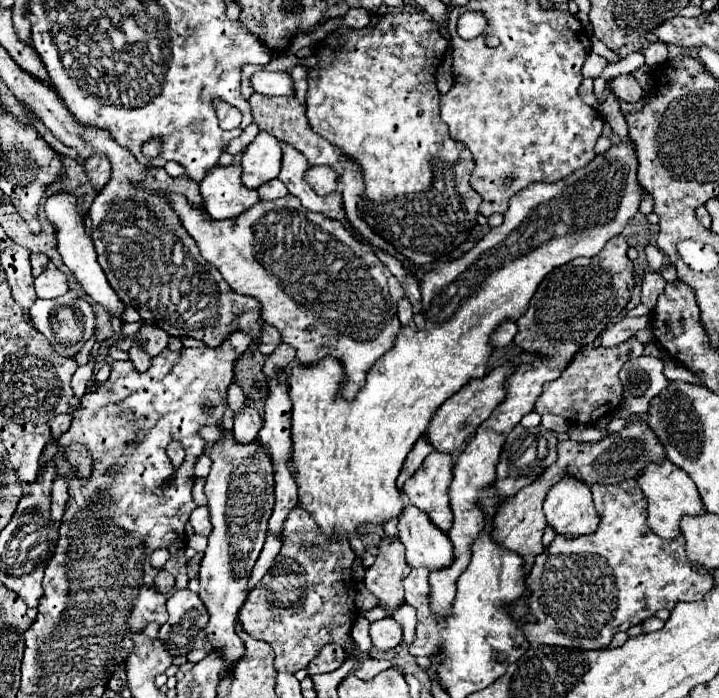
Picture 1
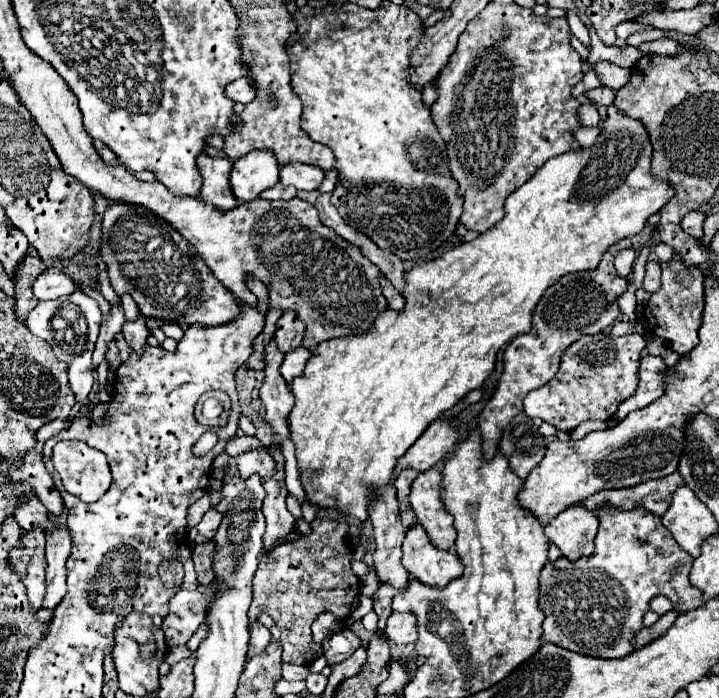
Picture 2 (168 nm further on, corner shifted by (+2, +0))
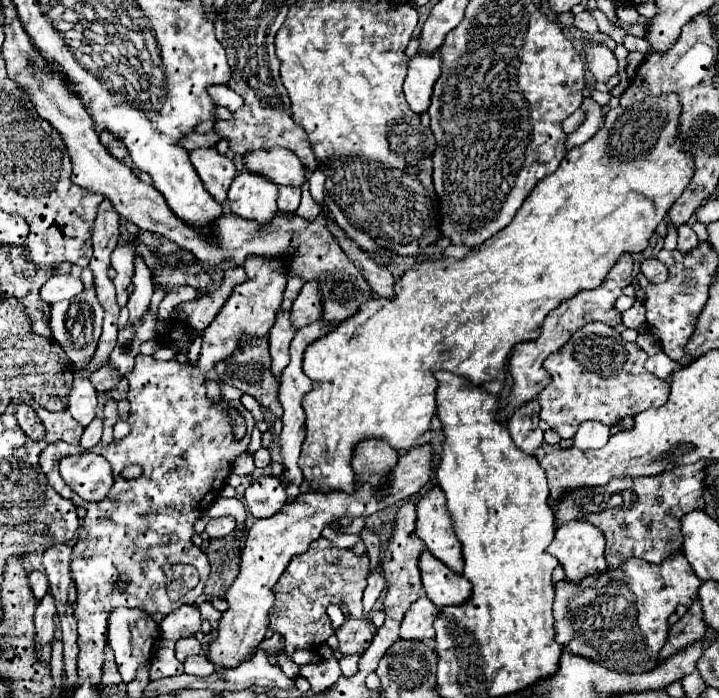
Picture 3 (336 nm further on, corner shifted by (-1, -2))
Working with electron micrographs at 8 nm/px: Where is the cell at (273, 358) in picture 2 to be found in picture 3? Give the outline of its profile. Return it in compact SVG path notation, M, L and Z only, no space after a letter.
M278 313L276 323L270 329L270 333L268 333L268 339L270 339L270 357L272 357L270 369L272 369L272 375L276 379L280 379L284 367L290 361L288 345L294 339L294 329L290 329L290 317L288 317L288 313Z

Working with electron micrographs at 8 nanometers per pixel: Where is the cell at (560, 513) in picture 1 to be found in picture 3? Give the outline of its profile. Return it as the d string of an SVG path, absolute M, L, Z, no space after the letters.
M578 519L558 525L548 553L560 561L566 571L566 579L570 581L580 581L592 573L602 573L608 567L604 559L602 531Z

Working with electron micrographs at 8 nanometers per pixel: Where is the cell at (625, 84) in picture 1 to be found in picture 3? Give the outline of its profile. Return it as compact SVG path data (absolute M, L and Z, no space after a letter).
M586 41L586 61L588 67L594 75L594 79L600 79L600 83L606 83L610 77L618 75L618 61L614 57L614 53L610 49L606 49L604 45L598 43L590 43Z

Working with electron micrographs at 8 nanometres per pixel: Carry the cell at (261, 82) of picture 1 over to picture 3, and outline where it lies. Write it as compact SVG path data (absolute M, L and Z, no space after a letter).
M216 85L214 89L210 89L210 95L214 97L216 105L228 107L230 111L236 111L236 109L242 107L242 97L236 91L228 89L226 85Z

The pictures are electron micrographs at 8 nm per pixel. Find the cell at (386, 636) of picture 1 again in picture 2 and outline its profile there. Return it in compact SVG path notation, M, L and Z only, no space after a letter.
M393 611L393 615L387 621L387 639L391 643L415 643L417 639L417 631L415 631L417 623L415 623L415 613L401 613L401 611Z

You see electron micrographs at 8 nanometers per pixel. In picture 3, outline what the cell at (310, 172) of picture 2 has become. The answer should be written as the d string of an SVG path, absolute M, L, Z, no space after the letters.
M270 149L262 153L250 153L244 157L246 169L270 177L276 185L302 185L306 183L308 169L288 149Z

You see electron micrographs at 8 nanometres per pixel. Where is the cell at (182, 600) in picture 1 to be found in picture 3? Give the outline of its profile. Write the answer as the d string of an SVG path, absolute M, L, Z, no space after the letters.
M182 605L174 613L166 615L160 623L160 635L162 639L178 641L184 637L194 637L200 633L202 627L202 615L196 605Z

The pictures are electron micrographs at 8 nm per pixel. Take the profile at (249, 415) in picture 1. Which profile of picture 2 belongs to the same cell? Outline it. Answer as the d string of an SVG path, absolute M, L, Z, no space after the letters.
M267 447L259 449L259 451L243 453L235 461L237 461L237 467L239 467L241 479L249 479L251 475L259 475L261 481L265 481L265 479L271 479L275 475L275 461L269 455Z

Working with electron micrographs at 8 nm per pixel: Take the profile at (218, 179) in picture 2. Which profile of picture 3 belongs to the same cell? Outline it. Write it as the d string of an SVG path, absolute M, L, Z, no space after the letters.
M202 147L202 149L190 151L190 161L192 161L194 169L198 171L200 179L204 181L206 191L216 201L224 203L230 181L234 179L234 173L236 173L232 159L228 159L226 155L220 155L212 147Z

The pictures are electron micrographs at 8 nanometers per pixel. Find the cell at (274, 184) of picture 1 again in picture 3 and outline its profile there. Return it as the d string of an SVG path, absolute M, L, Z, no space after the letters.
M280 187L278 195L280 211L296 211L300 205L300 187Z

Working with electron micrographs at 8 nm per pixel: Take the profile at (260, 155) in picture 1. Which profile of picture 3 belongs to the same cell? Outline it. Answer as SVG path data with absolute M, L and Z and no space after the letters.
M244 169L234 177L230 185L228 207L232 213L244 219L254 219L266 225L266 221L270 221L268 217L274 217L274 213L278 211L276 197L276 183L272 183L268 177Z

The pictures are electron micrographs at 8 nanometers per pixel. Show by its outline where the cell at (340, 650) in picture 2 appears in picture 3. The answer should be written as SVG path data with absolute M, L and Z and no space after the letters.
M348 617L344 625L336 631L338 649L342 655L362 655L364 649L370 645L376 627L368 619L352 619Z

